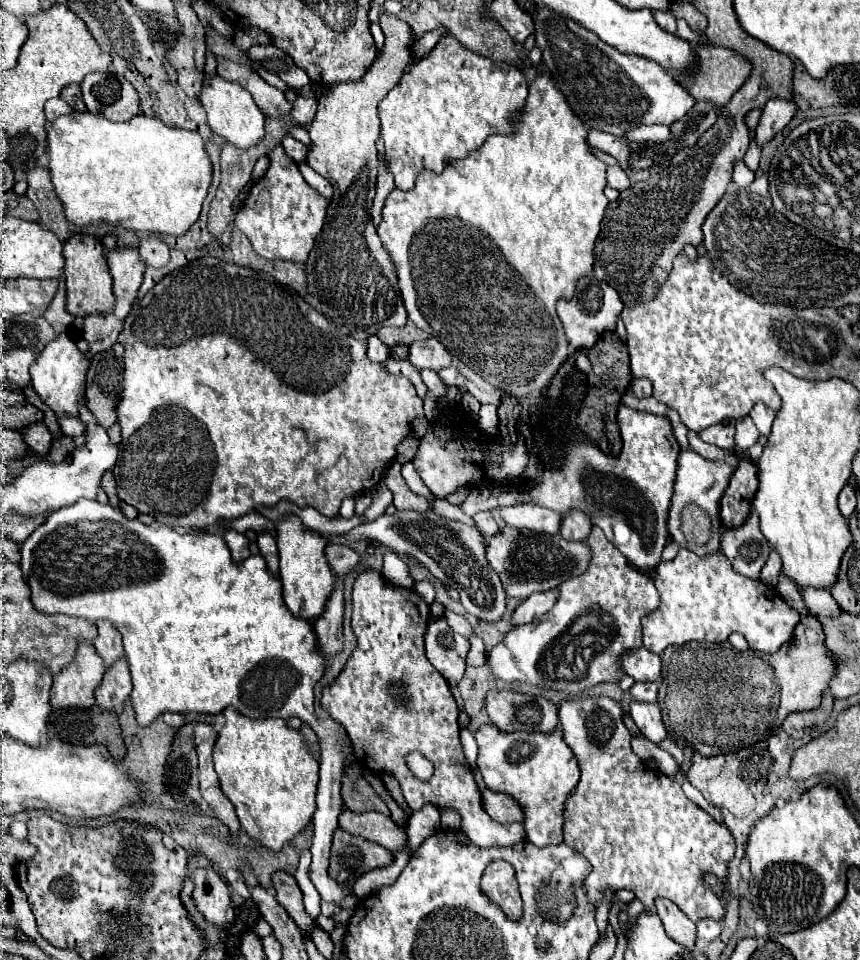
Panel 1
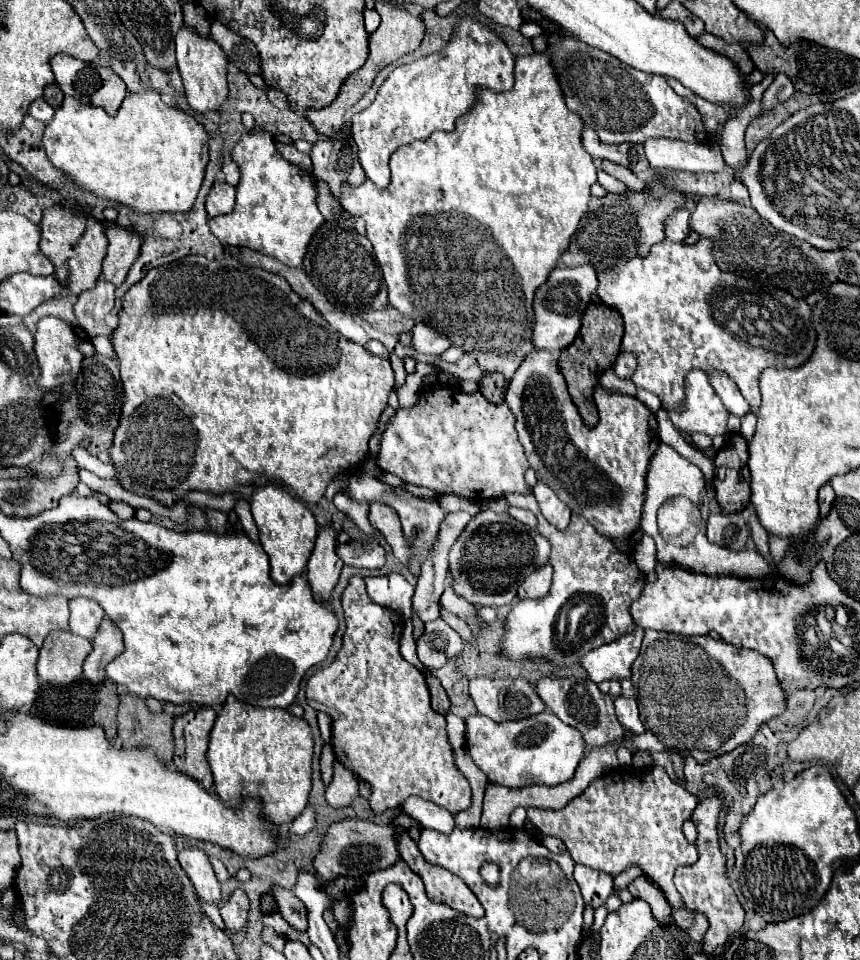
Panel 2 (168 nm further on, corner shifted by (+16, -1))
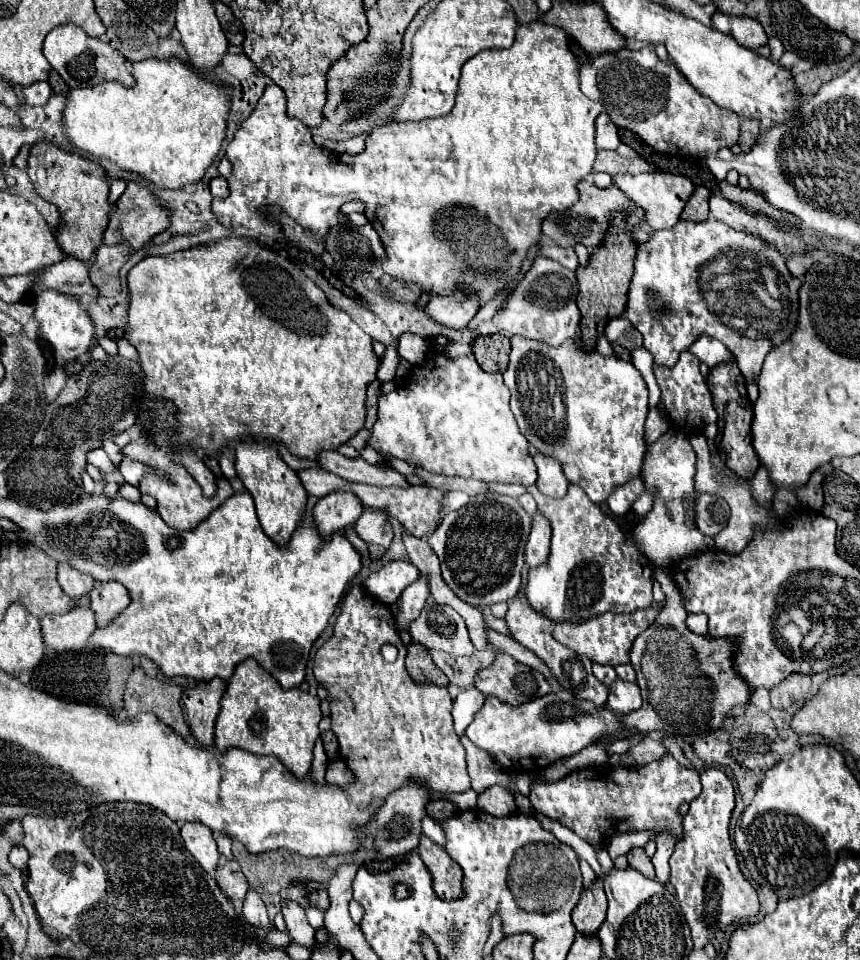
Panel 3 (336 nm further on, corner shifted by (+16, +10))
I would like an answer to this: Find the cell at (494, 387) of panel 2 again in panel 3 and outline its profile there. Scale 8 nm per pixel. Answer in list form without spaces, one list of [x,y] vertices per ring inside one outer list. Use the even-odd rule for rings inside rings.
[[[500,333],[478,337],[472,343],[472,351],[474,351],[478,365],[486,373],[502,373],[508,367],[510,341],[508,341],[508,337],[504,337]]]

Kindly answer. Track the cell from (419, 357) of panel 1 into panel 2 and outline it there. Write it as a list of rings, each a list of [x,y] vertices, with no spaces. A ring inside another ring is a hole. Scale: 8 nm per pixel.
[[[416,324],[412,328],[412,346],[422,354],[444,354],[452,342],[446,336],[440,336],[434,328],[428,328],[428,324]]]

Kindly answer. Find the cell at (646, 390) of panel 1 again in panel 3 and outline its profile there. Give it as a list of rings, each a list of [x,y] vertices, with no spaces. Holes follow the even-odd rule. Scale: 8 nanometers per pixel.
[[[620,317],[620,319],[612,319],[606,327],[606,339],[614,345],[620,345],[624,347],[626,351],[636,351],[642,347],[642,337],[640,333],[634,329],[634,325],[626,319],[626,317]]]

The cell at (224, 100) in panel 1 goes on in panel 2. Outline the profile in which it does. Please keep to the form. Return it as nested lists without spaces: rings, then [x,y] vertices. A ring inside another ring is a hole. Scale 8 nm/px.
[[[184,24],[176,34],[176,62],[186,88],[188,104],[198,112],[210,112],[214,108],[222,108],[222,104],[228,98],[228,84],[226,84],[228,58],[224,56],[224,50],[212,38],[204,38],[194,28]]]

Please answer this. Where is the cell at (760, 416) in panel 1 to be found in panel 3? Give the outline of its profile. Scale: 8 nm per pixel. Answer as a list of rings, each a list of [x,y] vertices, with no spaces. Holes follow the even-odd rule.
[[[700,337],[698,341],[694,341],[690,345],[690,351],[702,361],[706,363],[710,369],[724,365],[724,363],[732,363],[732,353],[726,349],[724,343],[712,339],[712,337]]]

